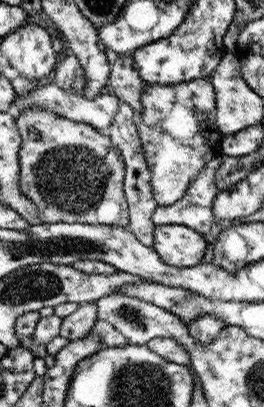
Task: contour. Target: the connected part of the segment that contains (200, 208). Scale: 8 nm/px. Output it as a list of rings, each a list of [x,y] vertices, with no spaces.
[[[221,155],[208,162],[204,172],[192,182],[180,201],[169,206],[158,206],[153,211],[155,225],[182,224],[192,227],[199,234],[209,234],[215,220],[216,170],[220,168]]]

